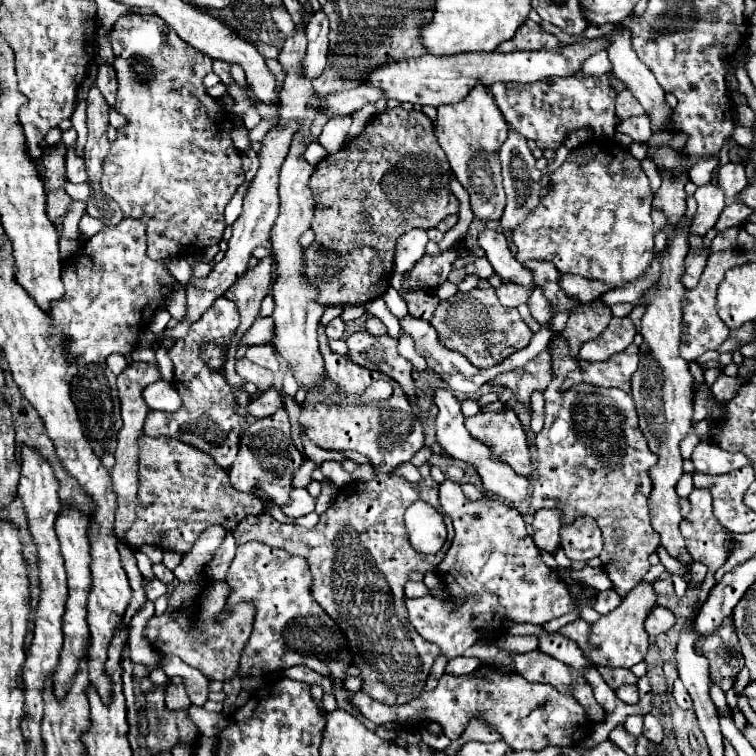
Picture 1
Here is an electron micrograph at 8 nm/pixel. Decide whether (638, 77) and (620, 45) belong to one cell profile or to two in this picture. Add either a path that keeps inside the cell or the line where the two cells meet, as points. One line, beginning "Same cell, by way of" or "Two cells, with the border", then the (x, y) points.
Same cell, by way of (627, 61)

